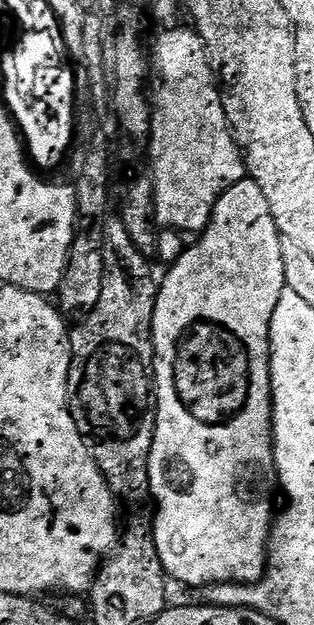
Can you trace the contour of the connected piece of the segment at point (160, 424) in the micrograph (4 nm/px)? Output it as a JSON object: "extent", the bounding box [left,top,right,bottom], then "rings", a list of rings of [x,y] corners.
{"extent":[148,178,285,590],"rings":[[[251,178],[240,180],[230,190],[218,198],[212,211],[212,221],[204,229],[196,243],[185,247],[184,253],[176,260],[176,265],[168,272],[168,277],[158,284],[156,305],[152,315],[152,350],[154,359],[150,369],[154,377],[154,411],[156,425],[152,431],[152,449],[148,455],[148,492],[156,499],[156,528],[151,529],[156,542],[158,558],[165,573],[180,584],[193,584],[200,590],[205,585],[253,584],[263,575],[266,563],[266,547],[274,519],[274,484],[264,473],[264,464],[272,461],[271,421],[272,391],[268,366],[268,327],[274,314],[274,306],[285,290],[282,256],[279,254],[279,230],[274,226],[274,218],[266,203],[266,194],[258,190]]]}

